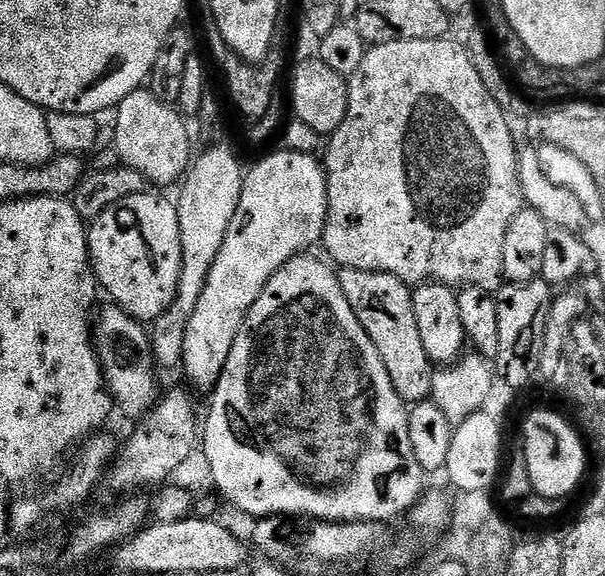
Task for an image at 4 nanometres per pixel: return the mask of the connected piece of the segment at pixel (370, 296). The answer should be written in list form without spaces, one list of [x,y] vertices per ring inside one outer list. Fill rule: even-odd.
[[[354,270],[352,275],[353,280],[350,281],[349,287],[353,290],[353,310],[361,320],[361,326],[380,349],[381,358],[390,371],[392,382],[397,384],[397,391],[406,401],[428,400],[435,364],[429,358],[425,338],[421,336],[421,329],[417,324],[417,304],[410,284],[384,271]]]

